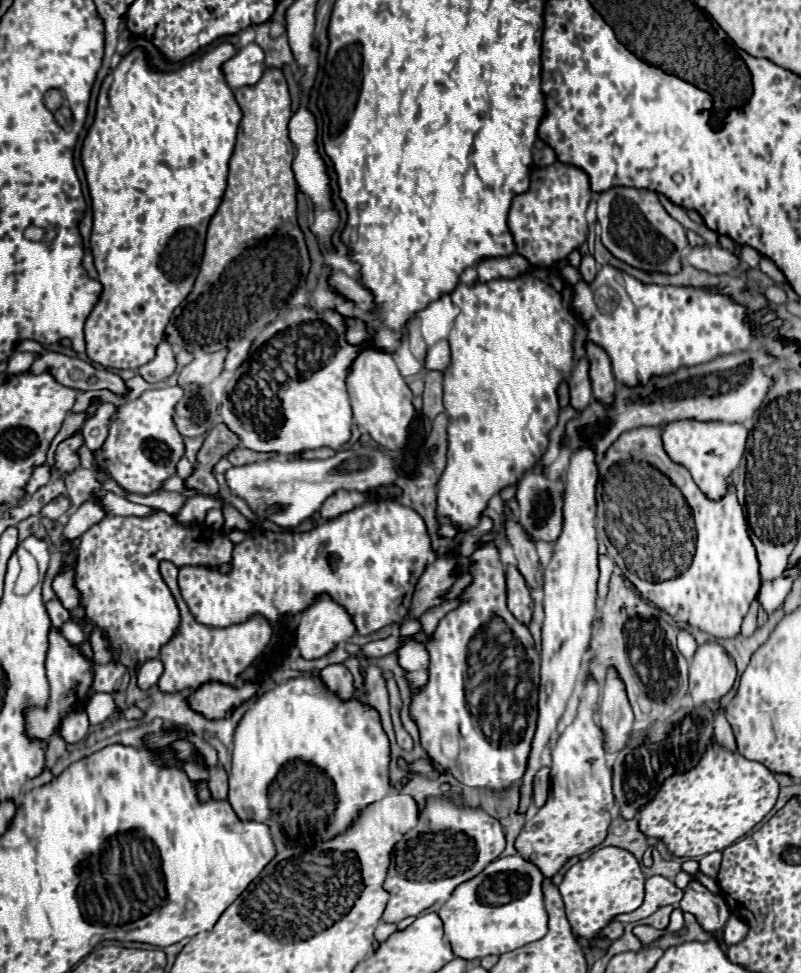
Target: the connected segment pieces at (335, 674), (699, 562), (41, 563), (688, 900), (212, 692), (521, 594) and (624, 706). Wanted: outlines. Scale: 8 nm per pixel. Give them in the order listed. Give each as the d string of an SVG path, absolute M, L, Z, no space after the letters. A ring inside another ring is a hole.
M336 663L336 665L328 665L320 671L322 681L328 685L328 689L332 689L334 693L338 693L342 699L350 699L354 693L352 687L352 673L346 669L346 665Z
M664 423L658 425L658 427L638 427L638 429L632 429L628 433L622 433L616 439L616 443L606 451L606 457L598 463L598 469L600 469L600 475L604 475L610 469L610 465L616 463L616 461L645 458L650 465L670 477L670 481L684 493L684 497L686 497L686 501L688 501L688 505L690 505L690 509L694 514L696 551L690 567L684 573L680 573L678 577L668 579L668 581L660 581L660 583L650 583L650 581L632 581L632 583L634 583L634 587L640 591L640 595L644 599L652 601L660 611L668 613L670 617L674 617L678 621L688 621L692 627L696 627L700 631L706 631L708 635L712 635L716 639L736 637L740 633L742 619L744 619L750 603L756 599L758 589L760 589L760 571L758 571L760 565L758 565L758 557L756 557L756 549L752 545L752 539L748 535L746 517L744 517L742 507L740 507L740 503L736 499L734 485L726 487L726 495L722 499L712 501L692 481L686 467L670 461L668 453L664 451L664 445L662 445L662 429L664 429Z
M28 537L20 545L36 557L38 567L40 567L40 575L46 575L46 569L48 569L48 563L50 563L50 547L48 547L48 541L44 541L40 537Z
M692 879L684 889L684 897L680 899L680 909L690 911L698 917L700 925L710 933L722 937L722 929L726 919L730 917L730 909L722 897L710 893L700 881Z
M252 681L244 683L240 689L224 683L208 683L208 685L202 685L198 691L194 691L188 701L192 709L202 713L204 717L222 719L222 717L230 717L236 707L252 699L260 689L262 685Z
M516 565L506 567L506 581L508 581L508 607L510 607L510 611L520 623L528 625L532 621L534 599L530 597L530 587L526 585L526 581Z
M614 667L608 669L606 681L602 683L598 723L604 729L608 741L608 753L620 751L628 743L628 733L632 731L634 713L626 695L626 685Z

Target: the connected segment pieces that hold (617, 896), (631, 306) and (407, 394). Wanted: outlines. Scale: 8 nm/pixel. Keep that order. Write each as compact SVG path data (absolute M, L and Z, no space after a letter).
M602 847L568 869L560 885L560 893L574 933L578 937L592 939L612 917L640 907L644 899L644 873L632 853L618 847Z
M604 265L592 283L574 285L572 309L588 329L588 339L608 353L612 373L616 381L624 385L638 385L648 381L652 375L674 373L680 365L700 365L720 355L742 351L750 345L752 333L756 333L744 321L744 309L740 309L740 305L732 305L728 297L720 297L720 293L696 287L644 285L612 265Z
M378 347L360 349L358 357L354 359L348 371L346 387L350 395L354 421L360 427L364 427L380 447L388 451L400 449L408 437L408 425L414 417L414 405L412 391L406 385L404 377L400 375L394 357Z

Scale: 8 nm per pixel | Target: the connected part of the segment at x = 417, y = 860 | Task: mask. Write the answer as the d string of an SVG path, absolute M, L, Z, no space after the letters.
M428 797L418 825L392 851L392 863L384 881L390 901L382 919L386 923L398 923L404 917L420 915L434 903L446 903L452 891L492 863L504 851L504 845L502 825L484 809L458 807L446 797Z

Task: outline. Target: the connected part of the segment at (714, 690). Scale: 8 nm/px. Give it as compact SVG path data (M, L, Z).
M718 643L698 645L690 663L690 695L696 705L720 701L734 685L736 665Z

